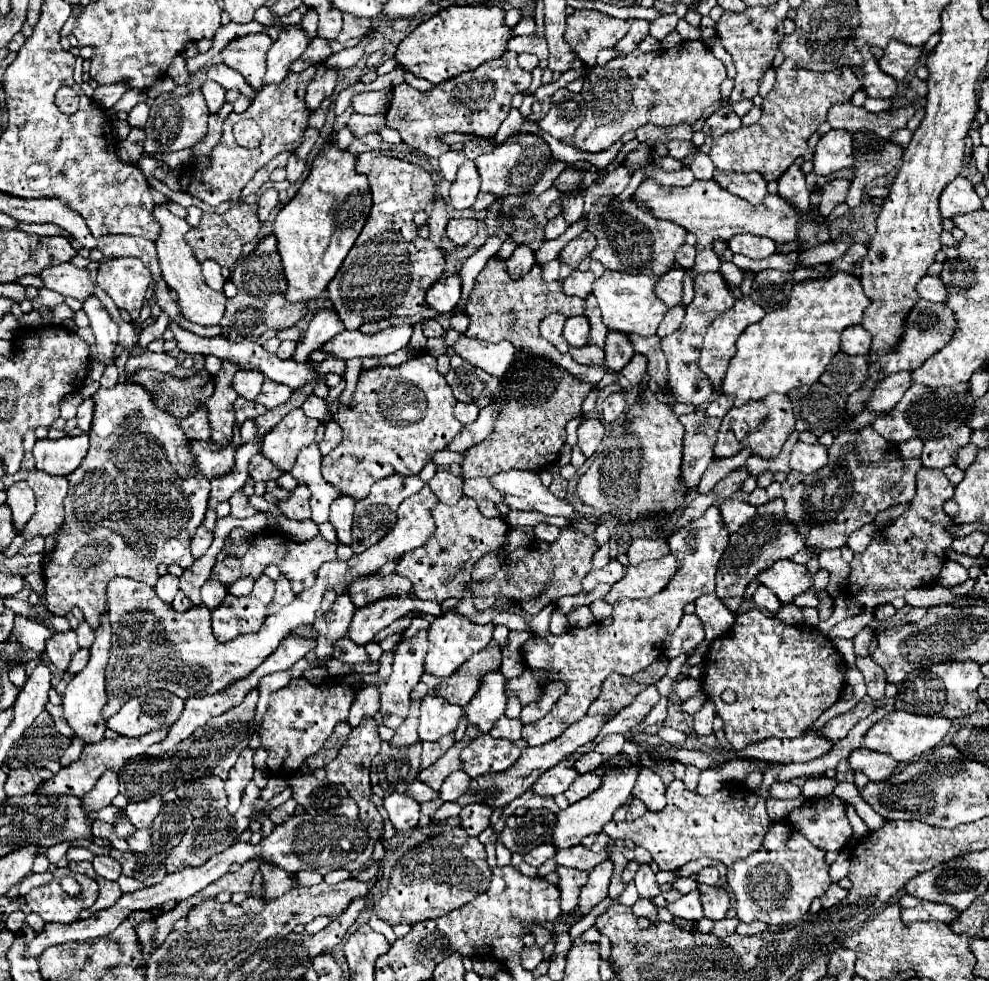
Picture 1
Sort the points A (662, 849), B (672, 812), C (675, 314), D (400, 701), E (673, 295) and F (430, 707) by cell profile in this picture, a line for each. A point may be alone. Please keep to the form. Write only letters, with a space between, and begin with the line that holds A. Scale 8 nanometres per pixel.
A B
C
D
E
F

